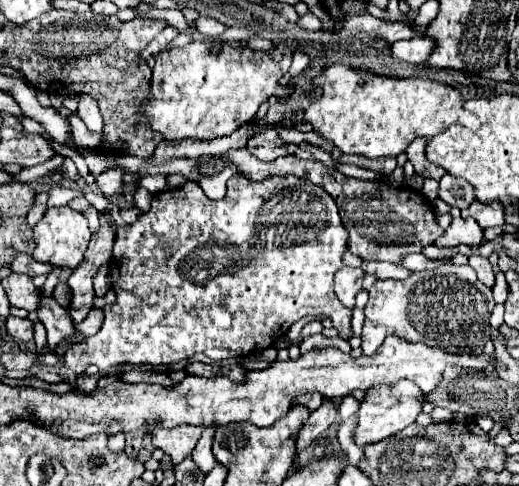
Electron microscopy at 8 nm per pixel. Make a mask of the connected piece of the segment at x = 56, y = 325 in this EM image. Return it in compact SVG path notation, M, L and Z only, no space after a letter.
M39 294L37 316L47 328L47 344L49 344L51 352L55 352L55 348L59 346L61 340L71 340L71 344L85 342L85 338L75 332L75 326L69 318L69 312L55 298Z

